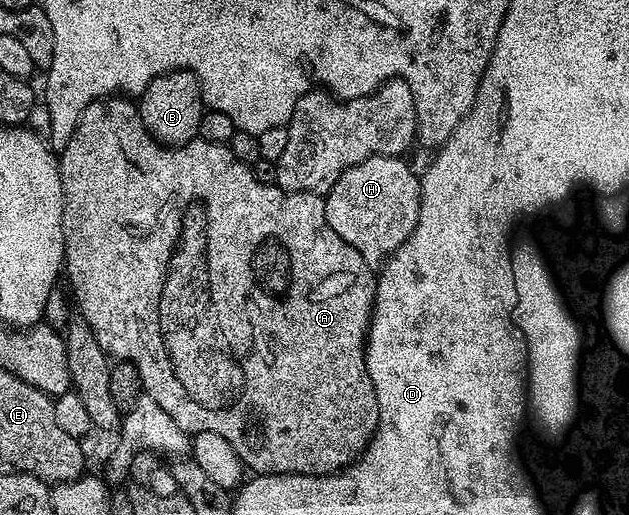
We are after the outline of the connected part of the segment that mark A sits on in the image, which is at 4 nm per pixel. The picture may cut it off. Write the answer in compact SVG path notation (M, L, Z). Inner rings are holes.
M114 94L108 98L96 100L93 104L88 104L83 110L81 121L77 123L75 134L67 142L67 146L60 149L59 163L61 165L61 181L63 182L63 194L65 195L65 205L63 206L63 234L65 235L65 262L63 265L64 275L69 275L68 287L71 289L72 299L77 299L75 308L79 311L80 319L87 321L99 346L110 357L118 361L130 360L139 370L139 378L143 378L145 387L144 395L155 398L171 418L175 418L177 425L187 433L196 434L198 432L210 432L211 434L223 434L231 446L239 454L241 463L253 474L264 474L267 476L286 476L295 474L296 476L331 476L340 473L342 468L349 467L358 456L364 452L366 446L373 441L373 435L379 422L379 402L375 394L375 386L371 382L371 374L367 374L367 362L365 361L365 338L369 335L369 319L373 316L373 299L377 293L377 276L371 265L355 250L355 246L347 246L335 230L327 222L325 213L325 201L316 192L285 192L282 188L274 184L264 184L259 182L253 172L252 167L239 158L229 149L228 144L216 144L207 142L200 138L188 140L185 144L176 146L166 146L158 144L157 139L151 135L141 124L141 115L137 113L137 104L132 99L121 94Z

